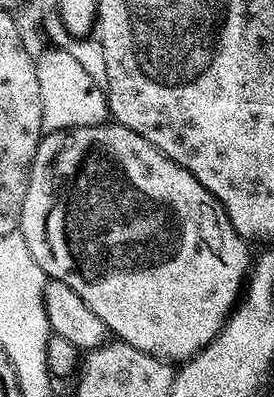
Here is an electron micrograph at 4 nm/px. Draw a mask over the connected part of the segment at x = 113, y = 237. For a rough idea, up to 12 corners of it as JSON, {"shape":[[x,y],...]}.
{"shape":[[115,122],[49,132],[18,231],[115,339],[220,333],[249,241]]}

